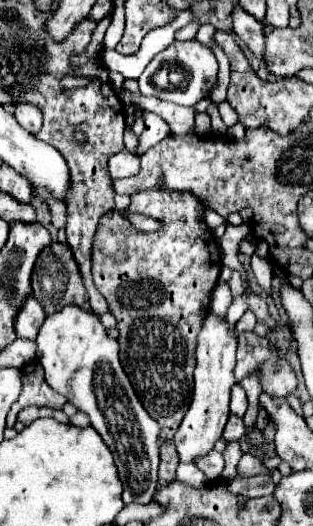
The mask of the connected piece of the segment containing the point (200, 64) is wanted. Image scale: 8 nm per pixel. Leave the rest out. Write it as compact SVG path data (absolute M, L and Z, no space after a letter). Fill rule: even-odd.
M193 38L193 40L185 40L185 42L173 40L163 52L159 52L159 54L149 62L149 66L147 66L145 72L139 76L137 82L143 96L155 96L155 98L161 98L161 100L167 100L167 102L175 102L175 104L181 104L181 106L193 106L193 104L199 102L201 98L207 98L207 96L209 96L209 82L213 82L213 78L217 78L217 60L215 60L211 48L203 46L201 42L197 42L197 40ZM163 62L171 62L171 64L183 66L183 70L191 74L191 78L189 78L185 90L161 90L161 88L155 88L155 86L153 86L153 82L151 82L149 78L161 68ZM141 84L145 84L145 88L143 88Z

